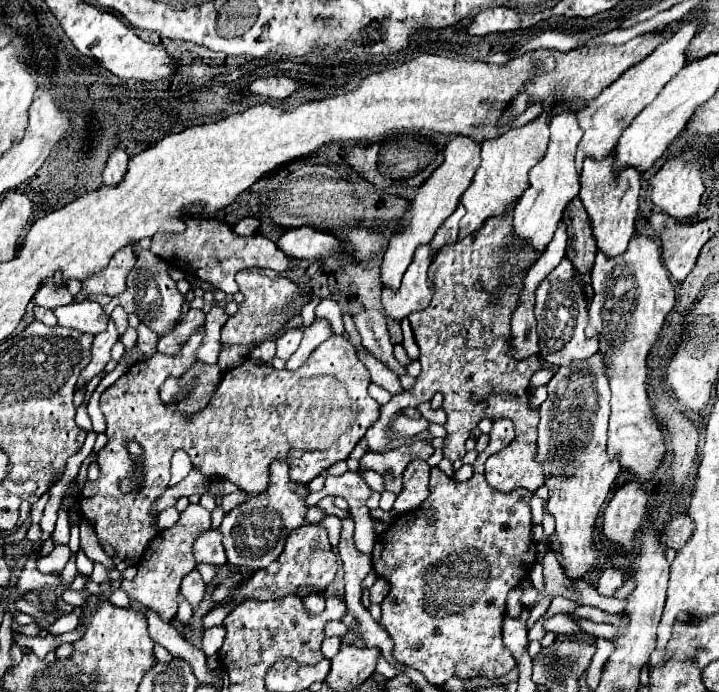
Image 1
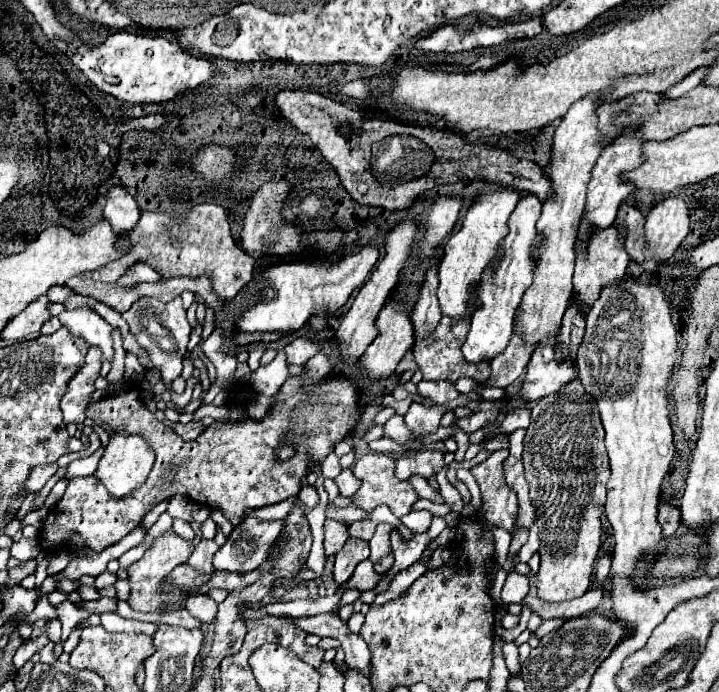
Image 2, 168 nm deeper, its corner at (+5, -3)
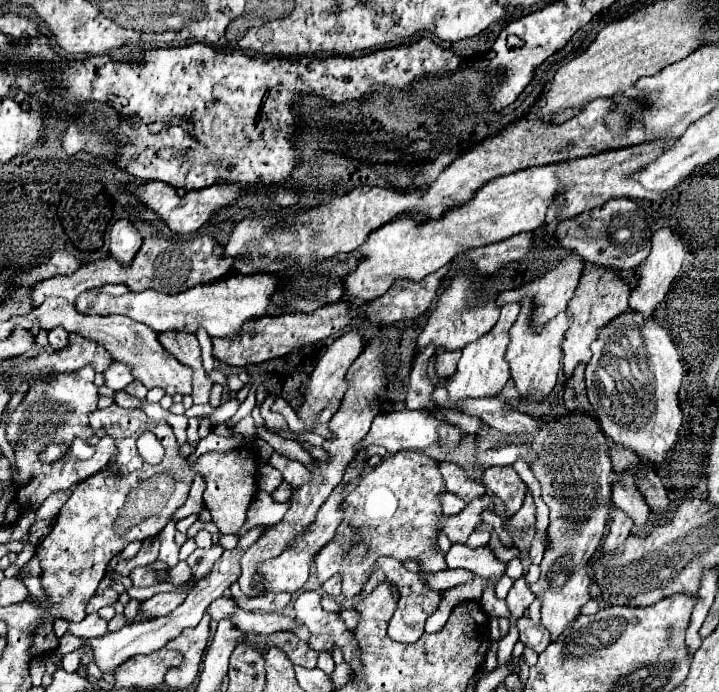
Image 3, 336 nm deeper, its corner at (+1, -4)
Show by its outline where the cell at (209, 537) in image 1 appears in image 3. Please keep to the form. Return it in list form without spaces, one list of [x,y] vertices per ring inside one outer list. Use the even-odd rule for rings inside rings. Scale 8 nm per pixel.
[[[173,591],[173,593],[159,593],[147,601],[143,601],[139,605],[139,613],[145,619],[157,619],[163,615],[169,615],[169,611],[173,611],[175,607],[179,607],[185,599],[185,593],[181,591]]]

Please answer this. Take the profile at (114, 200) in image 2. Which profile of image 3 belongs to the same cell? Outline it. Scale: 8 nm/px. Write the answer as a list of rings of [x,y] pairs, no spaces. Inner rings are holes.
[[[125,219],[117,221],[111,229],[109,235],[109,253],[113,255],[113,259],[117,259],[121,265],[129,265],[133,261],[133,257],[137,255],[143,239],[139,235],[139,231]]]

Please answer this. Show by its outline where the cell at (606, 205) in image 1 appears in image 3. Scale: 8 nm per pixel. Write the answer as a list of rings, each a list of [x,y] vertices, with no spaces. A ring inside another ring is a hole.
[[[587,263],[585,273],[579,281],[579,287],[575,291],[575,297],[569,301],[567,315],[571,319],[571,327],[565,333],[563,341],[563,373],[565,377],[571,377],[575,373],[575,367],[579,363],[589,363],[591,351],[589,345],[599,337],[599,329],[609,325],[617,315],[623,315],[629,309],[629,287],[623,279],[617,277],[613,271],[605,271],[601,267],[595,267],[593,263]]]

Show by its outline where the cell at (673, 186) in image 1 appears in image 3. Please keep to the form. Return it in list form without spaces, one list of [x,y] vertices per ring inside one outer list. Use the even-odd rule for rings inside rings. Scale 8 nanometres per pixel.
[[[661,229],[653,235],[651,239],[653,243],[653,249],[649,253],[649,257],[645,259],[645,263],[639,267],[639,283],[637,287],[631,291],[631,297],[629,297],[629,309],[631,311],[637,311],[641,313],[645,319],[651,319],[653,313],[657,311],[657,307],[663,303],[671,283],[675,281],[679,269],[681,269],[681,261],[687,253],[683,241],[679,239],[677,233],[673,233],[671,229]]]

